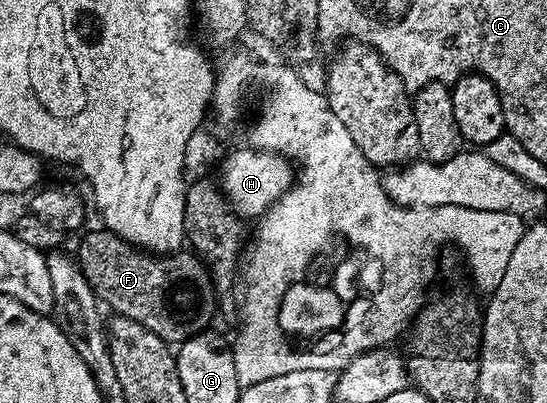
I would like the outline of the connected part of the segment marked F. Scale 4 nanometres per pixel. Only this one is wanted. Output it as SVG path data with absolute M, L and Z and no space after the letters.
M97 227L86 237L86 262L81 262L88 286L99 302L115 314L135 320L160 339L169 343L181 343L198 333L211 328L210 320L216 317L216 286L212 274L202 258L190 251L175 251L169 255L158 255L130 245L105 227Z

